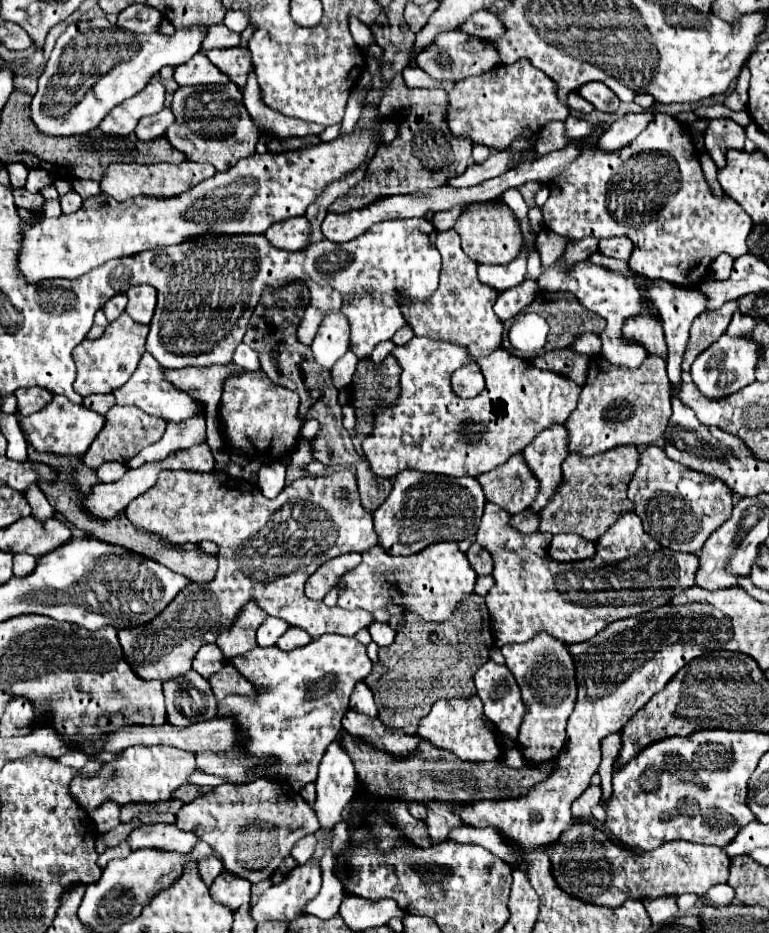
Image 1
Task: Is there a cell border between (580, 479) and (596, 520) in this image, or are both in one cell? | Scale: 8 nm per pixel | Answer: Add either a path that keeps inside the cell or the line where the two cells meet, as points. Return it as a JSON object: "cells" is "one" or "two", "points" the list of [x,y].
{"cells":"one","points":[[575,493]]}

